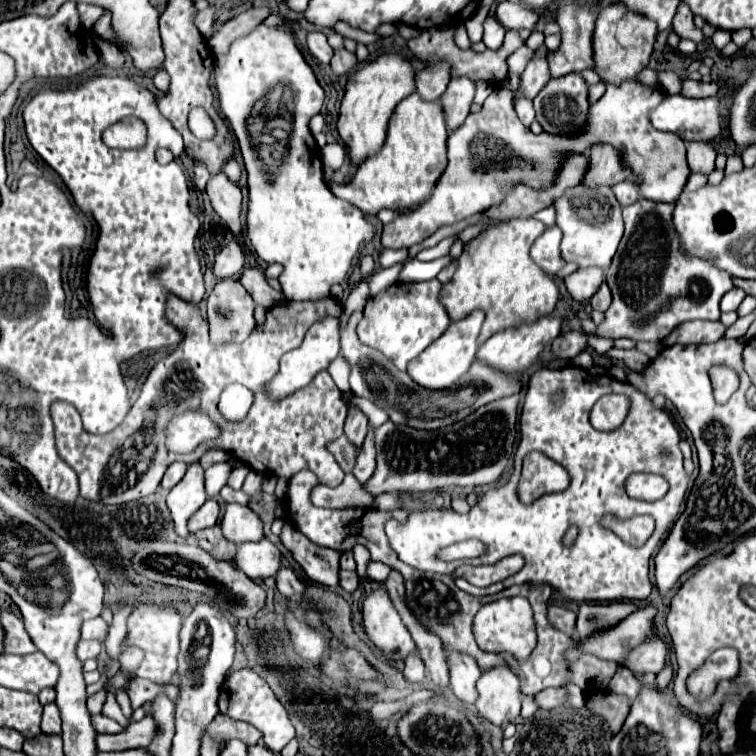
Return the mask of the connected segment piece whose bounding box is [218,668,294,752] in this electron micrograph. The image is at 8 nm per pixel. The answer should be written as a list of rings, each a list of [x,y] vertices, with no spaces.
[[[242,668],[226,678],[224,690],[220,692],[220,698],[218,698],[218,708],[220,708],[220,714],[226,714],[234,720],[244,720],[256,726],[264,734],[264,742],[272,752],[280,752],[294,738],[294,726],[288,720],[286,708],[278,702],[270,686],[250,668]]]

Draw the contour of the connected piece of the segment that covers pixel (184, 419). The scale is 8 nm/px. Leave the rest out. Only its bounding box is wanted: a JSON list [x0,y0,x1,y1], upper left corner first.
[166,410,220,454]

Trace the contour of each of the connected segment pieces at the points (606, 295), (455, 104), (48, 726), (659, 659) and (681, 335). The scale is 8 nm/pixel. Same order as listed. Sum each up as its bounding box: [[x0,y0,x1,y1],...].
[[590,284,612,312],[440,76,476,132],[42,702,61,734],[626,636,666,672],[664,320,726,346]]

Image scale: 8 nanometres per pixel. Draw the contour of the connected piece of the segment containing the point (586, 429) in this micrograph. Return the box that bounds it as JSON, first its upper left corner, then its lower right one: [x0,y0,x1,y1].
[384,366,689,602]

